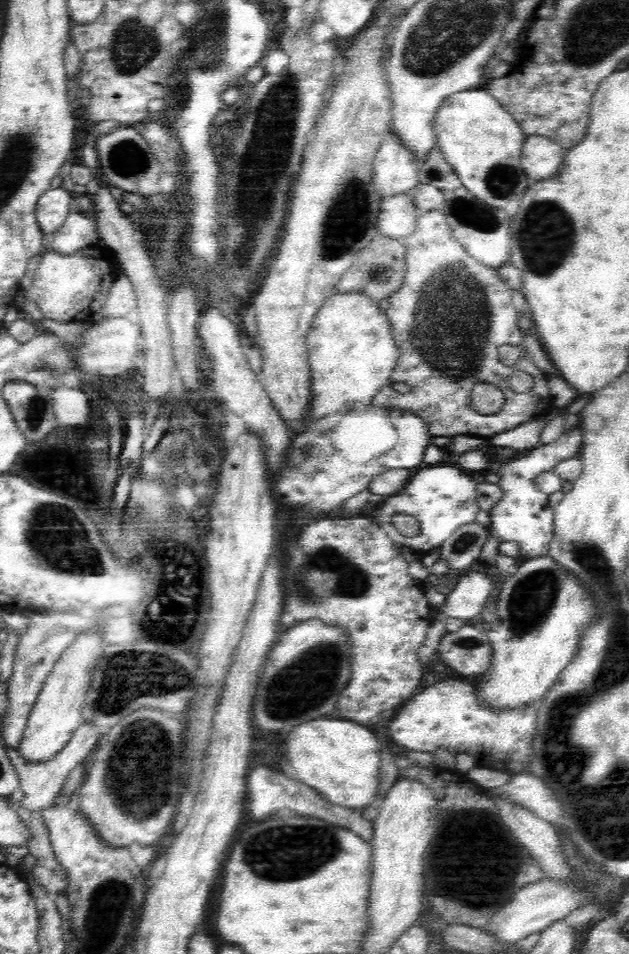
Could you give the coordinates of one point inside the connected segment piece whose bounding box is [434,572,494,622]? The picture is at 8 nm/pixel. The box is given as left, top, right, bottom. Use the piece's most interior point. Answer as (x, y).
(468, 599)

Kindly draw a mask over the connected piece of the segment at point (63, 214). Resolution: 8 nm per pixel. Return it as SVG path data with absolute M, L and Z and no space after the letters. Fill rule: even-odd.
M52 188L42 194L36 208L36 222L44 234L54 234L60 230L70 216L70 202L76 194L72 194L68 188Z

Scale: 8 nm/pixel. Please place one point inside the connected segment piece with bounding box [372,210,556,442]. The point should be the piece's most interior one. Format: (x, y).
(434, 377)

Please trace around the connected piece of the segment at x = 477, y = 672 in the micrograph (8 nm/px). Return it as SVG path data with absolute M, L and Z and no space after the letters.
M452 634L440 640L438 652L446 666L454 668L458 678L464 676L484 676L492 664L492 644L478 644L478 646L464 646L452 642Z

